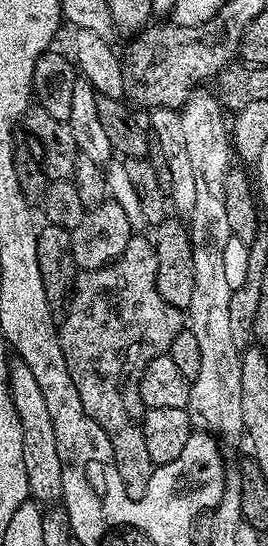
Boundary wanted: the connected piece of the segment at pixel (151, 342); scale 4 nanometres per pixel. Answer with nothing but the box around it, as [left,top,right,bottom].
[57,233,185,499]

